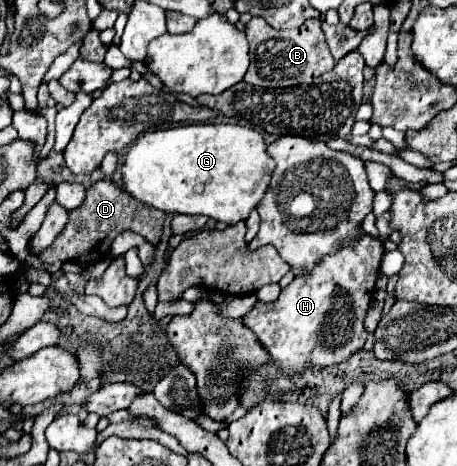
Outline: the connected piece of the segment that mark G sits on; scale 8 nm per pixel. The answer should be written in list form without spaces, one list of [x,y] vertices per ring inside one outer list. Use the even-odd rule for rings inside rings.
[[[180,125],[172,129],[144,133],[126,153],[122,165],[122,191],[132,195],[136,201],[168,213],[182,215],[208,215],[216,221],[234,225],[246,221],[250,211],[258,207],[258,199],[266,193],[270,173],[274,171],[274,159],[266,153],[266,143],[260,133],[242,125]]]

